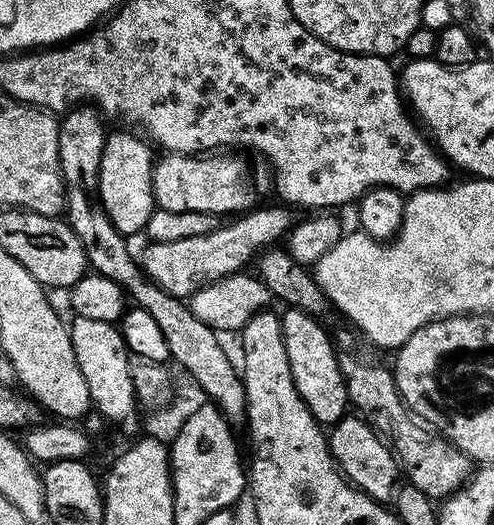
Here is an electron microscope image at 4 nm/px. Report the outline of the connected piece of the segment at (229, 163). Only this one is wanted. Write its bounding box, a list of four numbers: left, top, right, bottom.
[154,153,255,216]

